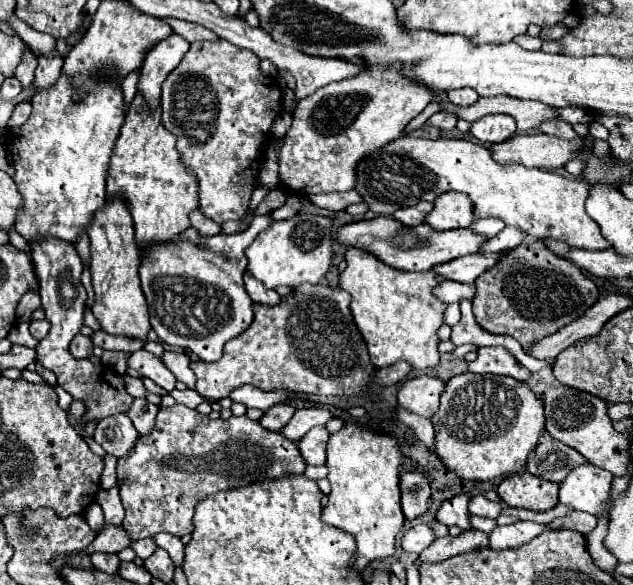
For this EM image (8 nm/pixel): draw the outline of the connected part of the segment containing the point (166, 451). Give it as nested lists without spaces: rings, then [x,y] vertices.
[[[186,405],[162,407],[154,431],[140,435],[130,455],[118,459],[116,485],[126,511],[122,527],[132,541],[160,531],[182,537],[192,533],[194,507],[208,495],[246,483],[302,475],[304,469],[306,463],[294,441],[262,429],[258,421],[250,421],[246,415],[212,421]]]

